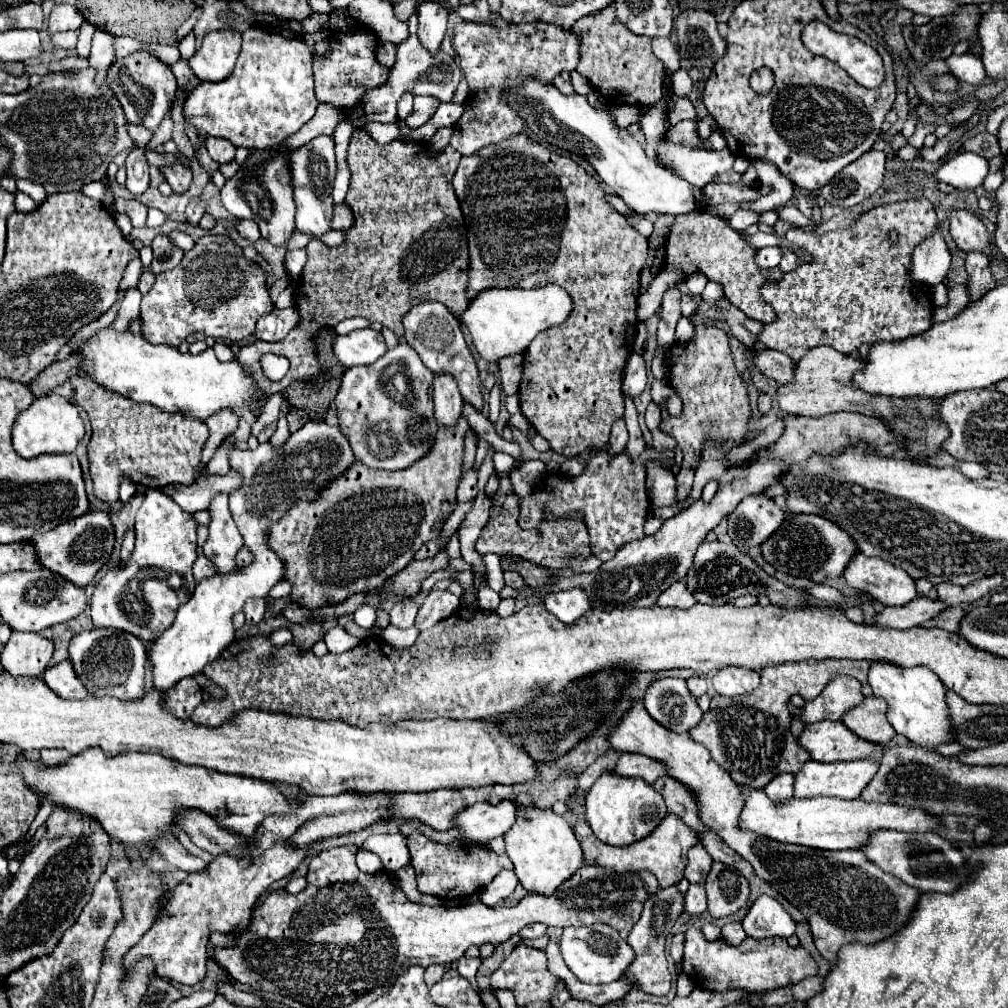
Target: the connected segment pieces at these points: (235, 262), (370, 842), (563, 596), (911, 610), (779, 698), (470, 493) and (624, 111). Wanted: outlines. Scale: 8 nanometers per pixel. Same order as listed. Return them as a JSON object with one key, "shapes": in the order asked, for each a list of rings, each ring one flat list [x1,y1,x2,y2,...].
{"shapes":[[[205,234,195,242,195,246,189,252,183,254,183,260,177,268,155,276,153,288,149,290,149,294,143,296,141,302,141,328,143,328,143,336,151,344,165,344,171,348,177,348,193,332,205,332,207,336,213,338,239,342,253,336,257,320,263,314,269,314,273,308,275,306,271,302,261,266,257,266,255,262,247,262,241,248,231,238]],[[381,834,381,836,371,836,363,842,363,850,369,850,369,852,375,852,385,868,401,868,409,862,409,852,407,852,407,836,403,834]],[[579,588,565,590,565,592,551,592,543,598,543,606,555,618,567,624,575,622,579,616,583,616,591,608,587,602,587,596]],[[915,598,905,606,885,606,879,614,875,614,873,626,895,628,895,630,915,628,915,626,921,626,923,622,935,618,943,608,945,608,945,604,939,600]],[[827,658,827,660,801,660,801,662,785,662,785,664,771,664,761,668,761,686,757,690,753,690,751,694,743,694,743,696,713,696,711,700,711,710,703,714,701,722,697,726,693,726,689,730,689,738,697,744,703,744,709,752,711,758,731,774,731,778,741,784,741,786,749,786,749,788,763,788,767,782,771,782,771,778,775,778,781,772,791,772,797,774,801,770,801,766,809,760,807,750,801,750,795,742,795,736,789,732,789,724,791,724,791,714,789,714,789,698,793,694,799,694,803,700,815,700,819,692,823,692,823,688,827,686,827,682,835,676,853,676,859,682,867,680,867,670,869,670,869,662,867,660,835,660,835,658]],[[469,470,467,472,467,478,463,478,463,482,459,484,457,500,469,502,471,498,475,498,475,494,477,494,477,472,475,470]],[[628,104,615,106,618,106,613,108,617,108,617,114,615,115,615,118,617,119,617,125,620,129,626,129,631,124,639,121,641,112,636,106,631,106]]]}

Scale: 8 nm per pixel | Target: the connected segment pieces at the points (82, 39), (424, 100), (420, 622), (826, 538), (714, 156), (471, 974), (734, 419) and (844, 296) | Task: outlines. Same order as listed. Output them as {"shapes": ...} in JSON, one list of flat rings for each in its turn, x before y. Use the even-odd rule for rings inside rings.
{"shapes":[[[84,20,83,23,86,23,86,30,82,31,79,36,79,42,77,42,77,54,79,54,81,58,87,58,87,56,89,56,89,48,91,48,91,40,93,40,93,34,95,34,97,28,86,20]],[[419,96,415,98,415,106,413,106,413,112,409,118,405,118,405,124,411,126,411,128,417,128,421,124,425,124,433,114,435,110,439,108,439,98,429,98,429,96]],[[431,590,429,596,425,598,423,606,417,612,415,628,427,630,435,622,451,616,457,608,459,608,459,598,455,594,451,594,449,590]],[[793,514,785,518,785,522,777,528,777,532,767,538,761,544,761,554,763,558,783,574,793,574,793,576,803,576,809,578,817,584,823,584,827,580,833,580,841,576,851,560,851,554,855,554,855,542,839,530,839,526,833,526,833,522,827,522,825,518,811,516,811,514]],[[663,142,659,146,659,162,677,168,687,182,705,188,715,180,715,176,723,176,733,168,735,154,731,154,729,148,719,152,689,150,683,146,673,146]],[[463,956,457,961,457,964,460,975,471,983,473,990,479,990,479,988,477,988,476,973,481,964,481,957,467,958]],[[697,326,695,338,687,344,675,344,669,352,671,374,667,382,677,388,683,400,683,412,677,418,661,422,661,430,673,436,683,450,683,464,677,474,677,496,685,500,693,486,695,468,699,464,699,452,707,436,715,436,721,446,725,440,741,440,747,434,747,420,751,416,747,390,741,382,739,372,733,366,727,334,713,326]],[[907,200,907,202,895,202,895,204,881,204,881,206,875,206,875,208,867,210,867,212,863,212,863,214,861,214,857,220,853,220,849,226,845,226,845,228,839,228,839,230,835,230,835,232,815,234,815,232,807,232,807,230,803,230,803,228,797,228,797,226,795,226,795,228,791,228,791,230,787,232,787,240,789,240,791,244,795,244,797,248,801,248,805,254,809,254,809,260,805,260,805,258,801,258,801,256,797,254,797,258,799,258,799,266,797,266,795,270,791,270,791,272,783,272,783,278,781,278,779,282,777,282,777,280,767,280,767,282,761,286,761,290,759,290,759,292,761,292,761,298,763,298,763,300,765,300,765,302,767,302,767,304,773,308,773,312,775,312,777,316,775,316,775,320,773,320,773,322,769,322,769,324,763,324,763,330,759,332,759,344,763,344,765,348,771,348,771,350,779,350,779,352,787,354,787,356,789,356,793,362,797,362,797,360,799,360,799,358,801,358,801,356,803,356,807,350,811,350,811,346,821,346,821,344,823,344,823,346,831,346,831,348,835,348,835,350,837,350,837,352,841,352,841,354,853,354,853,352,855,352,855,350,857,350,861,344,869,344,869,342,877,342,877,340,903,340,903,338,909,338,911,334,921,334,923,330,927,330,927,328,931,326,931,318,933,318,933,302,931,297,932,288,922,283,915,284,915,282,911,280,911,250,913,250,913,248,915,248,919,242,923,242,925,238,933,236,933,234,935,234,935,230,937,230,937,216,935,216,935,212,933,212,933,204,931,204,929,200],[893,230,897,232,897,242,895,242,895,244,891,244,891,242,889,242,889,234,891,234]]]}

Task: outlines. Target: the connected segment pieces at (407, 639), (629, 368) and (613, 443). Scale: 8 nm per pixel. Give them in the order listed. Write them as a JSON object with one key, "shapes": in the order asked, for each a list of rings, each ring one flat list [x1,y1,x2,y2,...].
{"shapes":[[[387,626,385,632,381,634,389,644,397,646,397,648,405,648,409,644,413,644,417,640,417,630,411,628,411,630,401,630,401,628,395,628,395,626]],[[633,352,623,372,623,392,629,396,637,396,643,392,645,384,647,384,647,366,643,362,643,356]],[[619,418,615,420,613,424,613,430,611,430,611,440,609,440,609,450,611,452,619,452,627,446,627,440,629,440,629,434,627,434,627,426,625,426,625,420]]]}

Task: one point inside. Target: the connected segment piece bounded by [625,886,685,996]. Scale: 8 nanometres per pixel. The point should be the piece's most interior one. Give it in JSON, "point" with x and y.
{"point":[660,911]}

